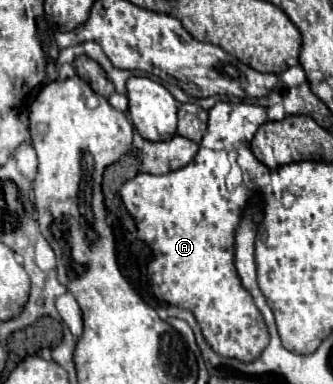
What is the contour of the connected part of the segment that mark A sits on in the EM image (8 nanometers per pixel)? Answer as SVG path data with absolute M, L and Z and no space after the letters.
M230 101L216 103L210 109L208 129L200 141L200 149L192 163L164 175L138 173L134 179L126 181L120 189L122 203L136 221L138 237L146 241L146 245L152 249L154 255L154 259L150 259L148 263L148 277L154 295L162 302L190 309L198 325L202 327L206 343L218 355L228 359L242 359L244 363L258 359L258 355L264 351L268 343L268 333L266 325L262 323L260 311L254 307L254 301L250 299L250 291L242 287L242 281L238 279L234 267L234 235L242 211L248 203L248 193L228 193L226 176L229 169L227 164L222 164L221 156L222 150L238 151L248 147L258 127L268 121L266 111L268 111L266 107L250 103L230 103Z

